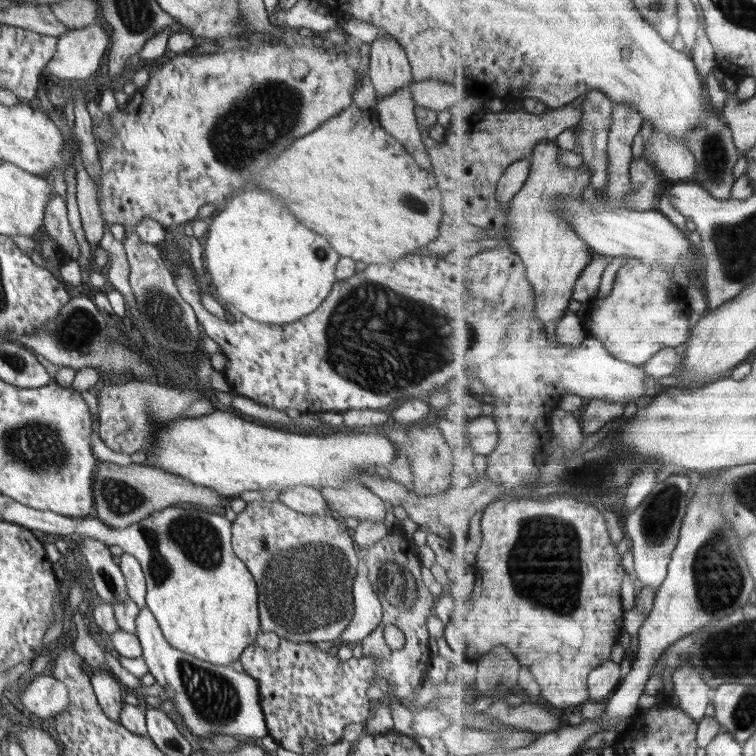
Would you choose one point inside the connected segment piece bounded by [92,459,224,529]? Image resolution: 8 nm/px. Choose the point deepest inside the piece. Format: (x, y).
(124, 494)

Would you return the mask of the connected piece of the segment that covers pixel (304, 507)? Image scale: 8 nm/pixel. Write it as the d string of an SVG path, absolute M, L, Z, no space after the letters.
M288 486L280 489L280 502L302 514L328 514L332 512L320 490L310 486Z

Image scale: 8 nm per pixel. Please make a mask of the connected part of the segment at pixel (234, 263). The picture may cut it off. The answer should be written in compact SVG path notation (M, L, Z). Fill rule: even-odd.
M266 190L233 194L206 233L208 237L202 240L205 267L216 288L217 300L226 309L240 310L252 321L278 326L298 322L322 305L337 281L335 272L341 256L328 239L303 225L280 199Z

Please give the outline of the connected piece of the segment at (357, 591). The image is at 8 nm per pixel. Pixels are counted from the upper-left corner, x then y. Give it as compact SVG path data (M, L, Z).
M364 563L357 568L353 582L354 614L350 624L344 629L338 643L360 642L379 627L383 617L383 604L374 587L368 580L368 571Z

